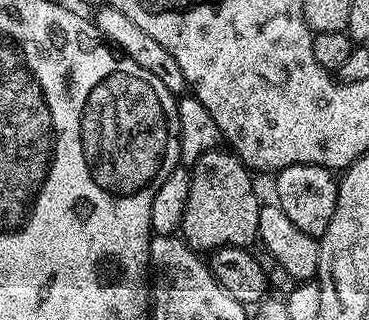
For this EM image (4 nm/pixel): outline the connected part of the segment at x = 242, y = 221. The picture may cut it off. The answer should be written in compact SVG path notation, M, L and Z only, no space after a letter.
M216 147L202 153L190 170L189 201L185 203L181 230L183 240L196 251L214 251L227 245L250 246L250 241L254 242L259 235L261 198L255 194L247 166L226 148Z

